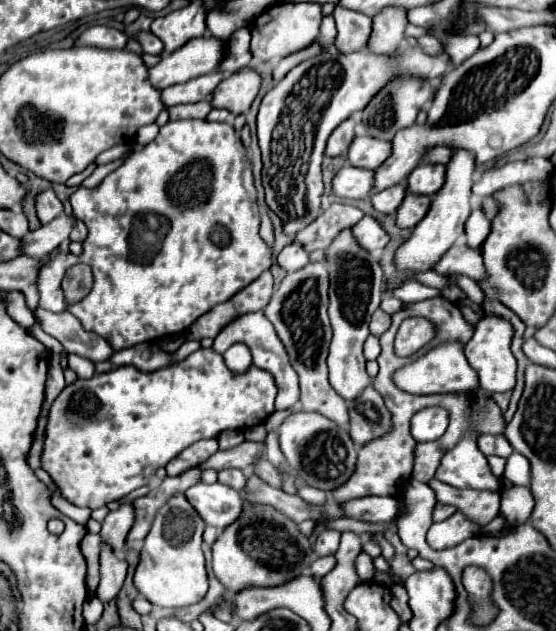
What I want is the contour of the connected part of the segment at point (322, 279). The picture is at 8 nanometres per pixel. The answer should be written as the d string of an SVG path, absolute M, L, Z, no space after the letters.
M308 263L304 269L288 273L280 289L266 307L266 317L272 321L280 341L284 343L290 363L300 377L300 403L302 411L314 411L334 421L338 427L350 425L348 403L336 395L328 383L328 347L332 341L332 327L328 319L328 269L322 263Z

